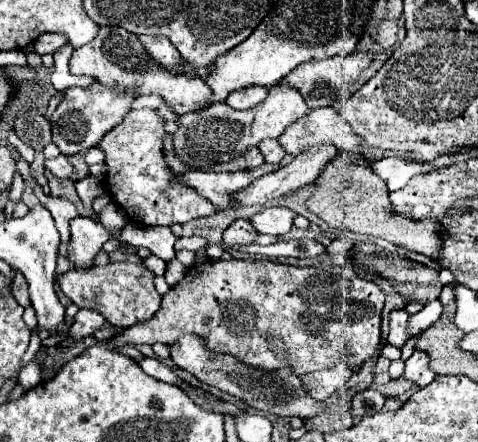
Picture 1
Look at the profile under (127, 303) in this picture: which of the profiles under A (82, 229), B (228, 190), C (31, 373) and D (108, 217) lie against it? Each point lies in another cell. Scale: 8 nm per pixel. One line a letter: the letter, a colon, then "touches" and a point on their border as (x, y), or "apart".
A: touches (84, 268)
B: apart
C: apart
D: apart

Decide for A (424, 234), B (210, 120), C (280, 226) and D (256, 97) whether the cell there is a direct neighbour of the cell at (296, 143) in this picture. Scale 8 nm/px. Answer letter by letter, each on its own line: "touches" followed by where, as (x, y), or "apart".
A: touches (348, 150)
B: touches (295, 121)
C: apart
D: apart

